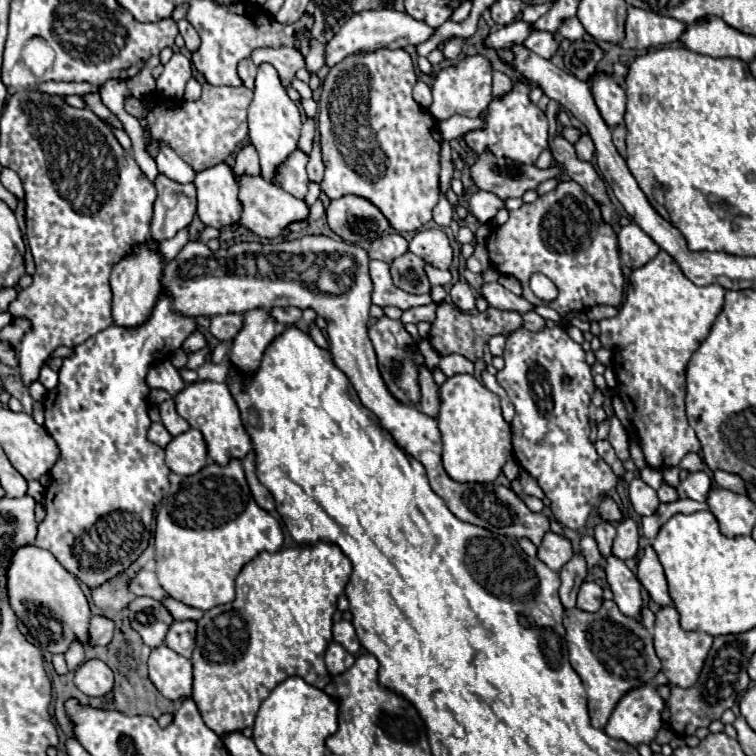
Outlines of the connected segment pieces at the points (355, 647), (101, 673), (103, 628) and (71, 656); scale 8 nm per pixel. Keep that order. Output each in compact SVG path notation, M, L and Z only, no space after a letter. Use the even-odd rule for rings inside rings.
M340 619L332 625L332 635L334 635L334 641L340 643L348 653L356 655L360 651L360 641L356 637L356 631L352 627L352 623Z
M90 659L76 669L74 683L84 695L104 697L114 687L114 675L106 663L98 659Z
M92 615L90 621L90 645L108 645L114 633L114 621L104 615Z
M72 643L72 647L66 651L68 669L74 671L82 661L84 661L84 647L82 647L82 643Z

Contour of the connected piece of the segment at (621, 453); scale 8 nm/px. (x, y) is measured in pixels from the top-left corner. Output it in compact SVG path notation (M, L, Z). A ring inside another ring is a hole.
M612 417L610 419L610 435L608 435L608 441L616 449L616 455L618 455L620 461L626 461L630 457L630 451L628 451L628 433L622 427L622 423L618 421L618 417Z

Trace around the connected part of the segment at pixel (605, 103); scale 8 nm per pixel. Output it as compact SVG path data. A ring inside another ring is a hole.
M604 73L594 79L592 95L594 95L596 107L602 115L602 119L608 123L608 127L616 127L616 125L624 123L626 93L610 75Z

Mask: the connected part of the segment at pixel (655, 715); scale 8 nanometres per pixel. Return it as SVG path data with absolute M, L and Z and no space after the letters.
M644 683L630 689L618 701L604 731L610 737L622 739L634 747L638 747L640 743L652 743L662 727L662 709L664 701L656 685Z

